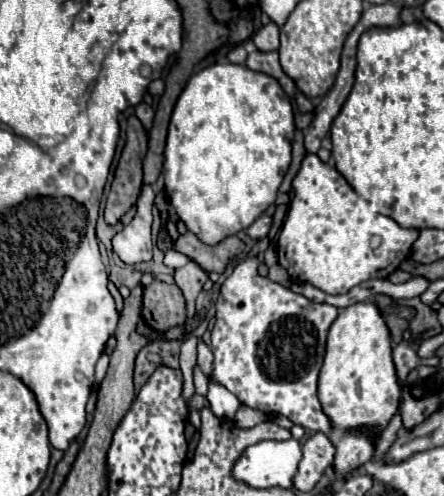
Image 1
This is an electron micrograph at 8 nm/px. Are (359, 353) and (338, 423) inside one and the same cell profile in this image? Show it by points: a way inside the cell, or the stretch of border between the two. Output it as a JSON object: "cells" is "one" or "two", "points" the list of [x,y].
{"cells":"one","points":[[344,380],[352,403]]}

